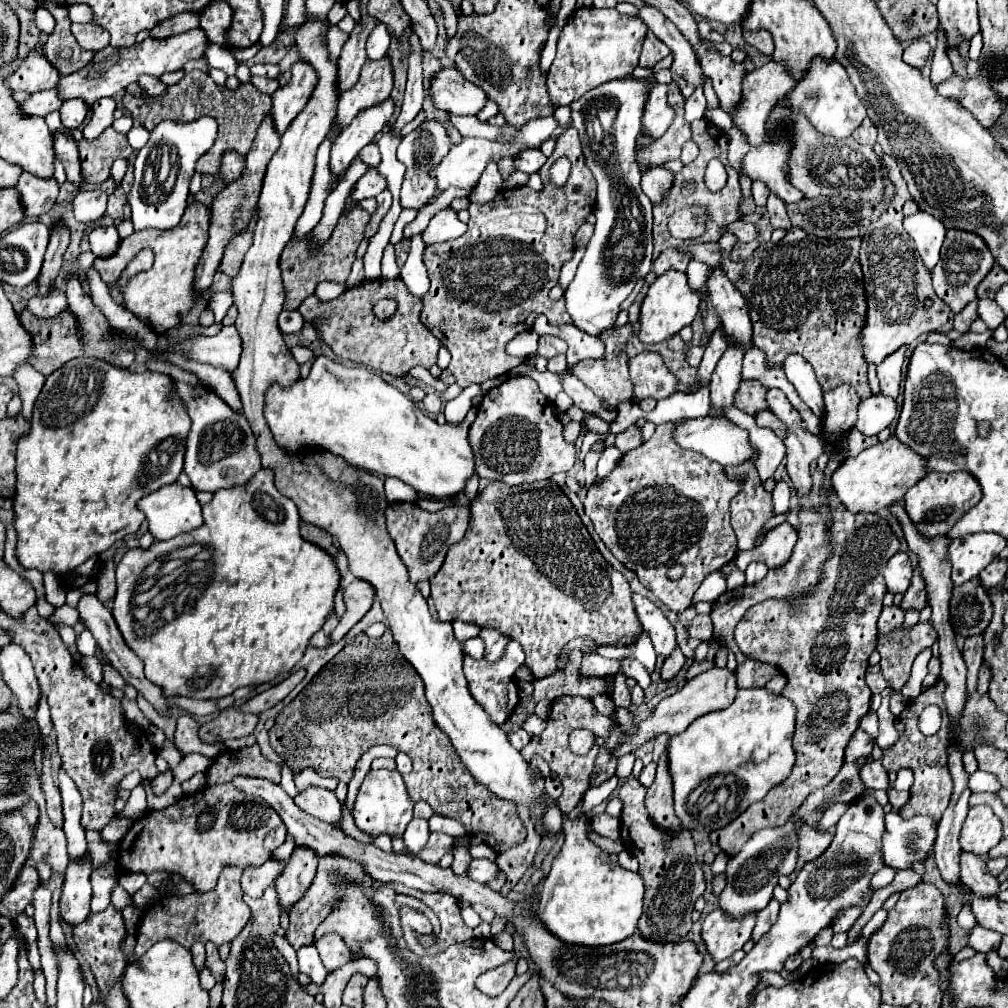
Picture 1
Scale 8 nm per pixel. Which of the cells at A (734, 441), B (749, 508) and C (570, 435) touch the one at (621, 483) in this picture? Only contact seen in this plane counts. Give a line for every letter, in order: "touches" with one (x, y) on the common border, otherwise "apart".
A: touches (693, 449)
B: touches (729, 506)
C: apart

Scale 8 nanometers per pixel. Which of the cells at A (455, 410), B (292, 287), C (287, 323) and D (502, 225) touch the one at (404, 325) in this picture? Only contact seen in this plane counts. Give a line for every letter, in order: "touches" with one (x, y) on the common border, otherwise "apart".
A: apart
B: touches (304, 299)
C: touches (301, 315)
D: touches (426, 326)

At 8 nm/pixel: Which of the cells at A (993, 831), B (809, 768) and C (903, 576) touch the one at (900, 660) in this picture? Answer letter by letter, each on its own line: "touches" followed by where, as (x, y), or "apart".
A: apart
B: touches (875, 643)
C: apart

